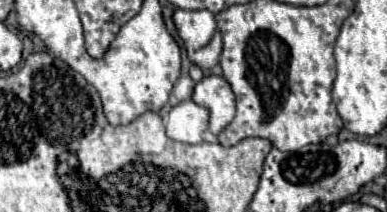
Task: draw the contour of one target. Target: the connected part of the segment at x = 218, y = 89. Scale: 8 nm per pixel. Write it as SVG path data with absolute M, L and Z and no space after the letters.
M206 75L196 87L192 101L206 107L210 113L210 131L218 135L232 119L236 113L234 107L234 93L230 85L226 83L224 77L214 77Z

